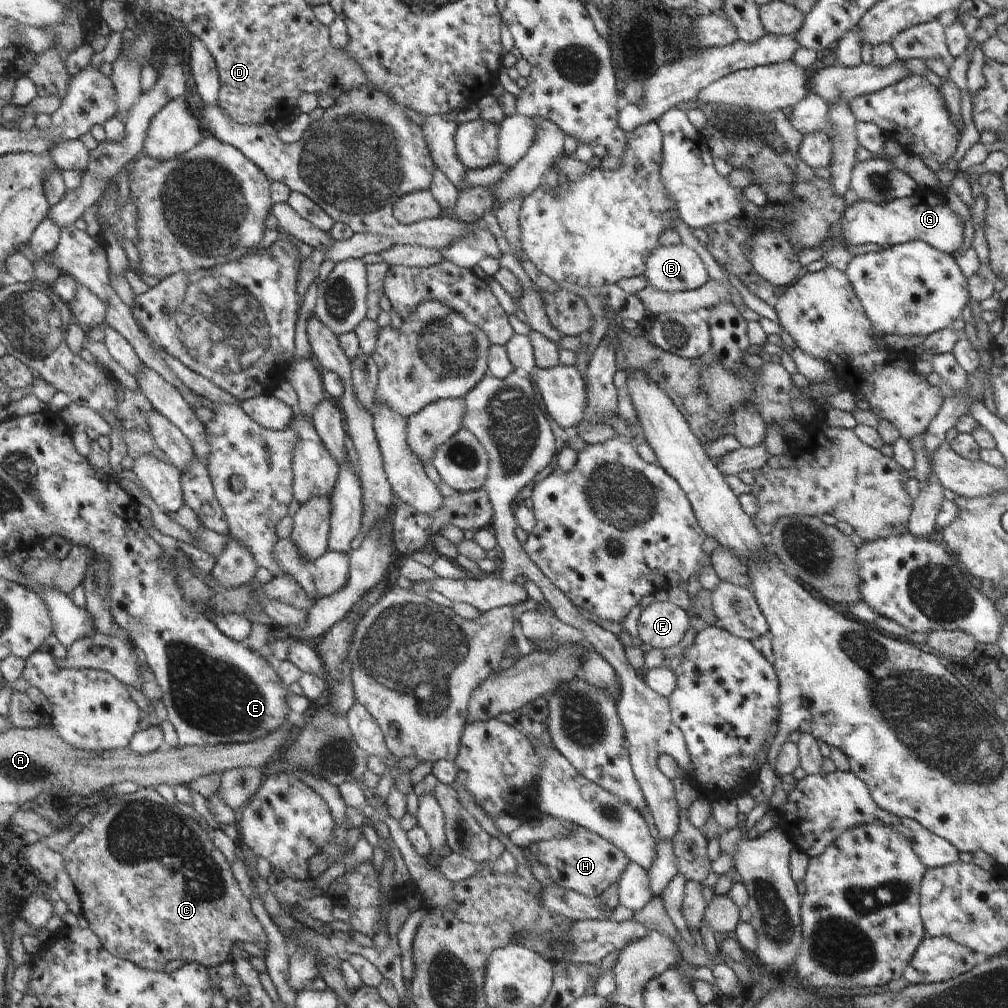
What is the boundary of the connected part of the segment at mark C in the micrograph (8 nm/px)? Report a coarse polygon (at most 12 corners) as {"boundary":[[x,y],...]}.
{"boundary":[[155,788],[62,850],[116,958],[268,952],[231,866]]}

